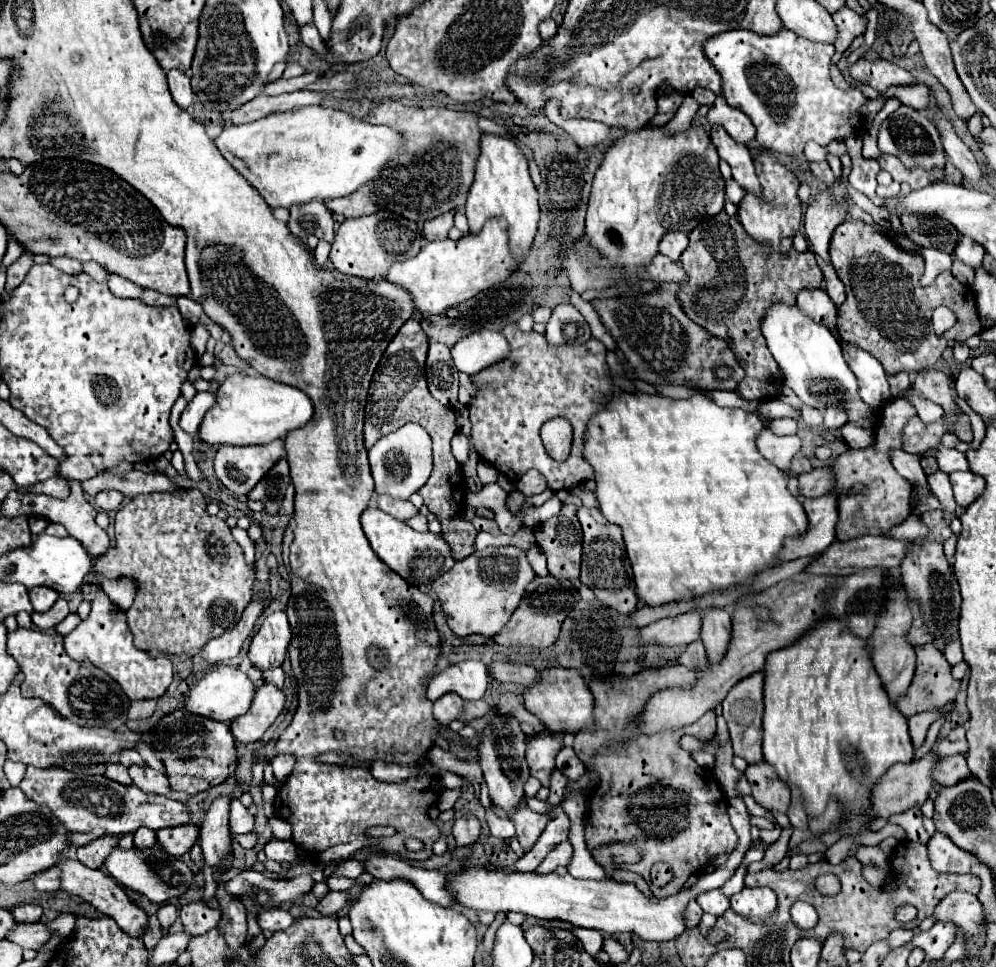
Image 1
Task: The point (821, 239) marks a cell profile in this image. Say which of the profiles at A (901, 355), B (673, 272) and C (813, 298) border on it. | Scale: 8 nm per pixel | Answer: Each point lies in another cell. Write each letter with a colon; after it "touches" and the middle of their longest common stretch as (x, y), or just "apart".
A: touches (830, 240)
B: apart
C: apart

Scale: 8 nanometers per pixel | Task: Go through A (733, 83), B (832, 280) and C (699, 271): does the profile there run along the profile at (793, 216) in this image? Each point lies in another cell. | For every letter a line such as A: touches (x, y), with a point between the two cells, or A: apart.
A: touches (770, 152)
B: apart
C: touches (758, 243)

